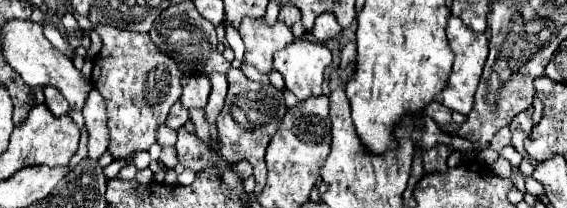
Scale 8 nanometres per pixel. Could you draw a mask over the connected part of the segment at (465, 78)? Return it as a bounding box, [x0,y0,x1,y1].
[435,16,489,114]

